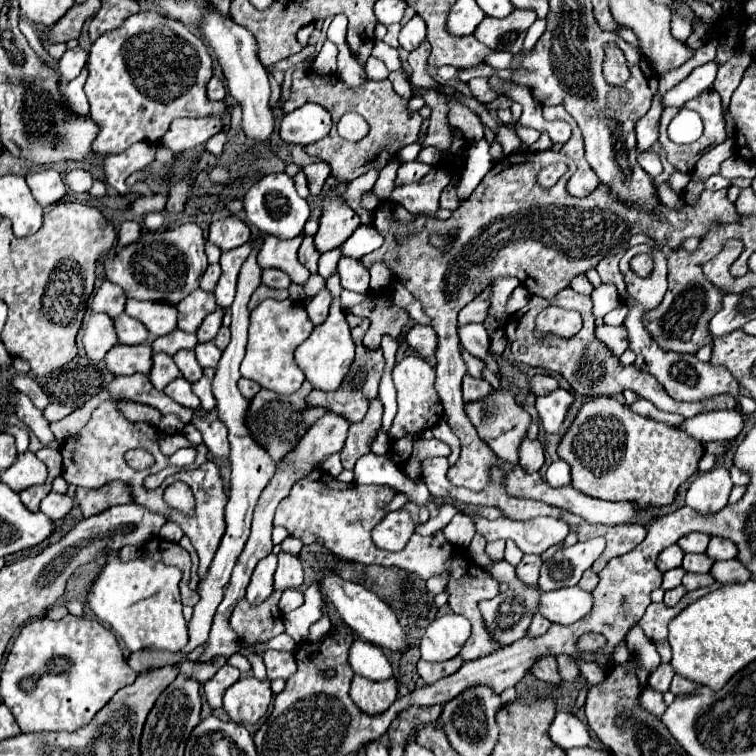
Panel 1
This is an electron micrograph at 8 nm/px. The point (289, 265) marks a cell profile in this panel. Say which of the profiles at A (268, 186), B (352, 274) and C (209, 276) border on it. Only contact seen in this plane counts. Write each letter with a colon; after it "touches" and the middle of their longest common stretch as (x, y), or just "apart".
A: touches (282, 238)
B: apart
C: apart

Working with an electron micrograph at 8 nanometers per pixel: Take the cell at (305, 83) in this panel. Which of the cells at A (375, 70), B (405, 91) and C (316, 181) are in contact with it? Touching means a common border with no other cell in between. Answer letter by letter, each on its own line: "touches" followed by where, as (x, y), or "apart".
A: touches (377, 79)
B: touches (395, 90)
C: touches (327, 164)

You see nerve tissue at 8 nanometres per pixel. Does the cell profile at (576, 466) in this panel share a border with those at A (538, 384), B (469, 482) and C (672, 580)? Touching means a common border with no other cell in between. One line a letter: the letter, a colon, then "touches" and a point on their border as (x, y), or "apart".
A: apart
B: touches (603, 499)
C: apart

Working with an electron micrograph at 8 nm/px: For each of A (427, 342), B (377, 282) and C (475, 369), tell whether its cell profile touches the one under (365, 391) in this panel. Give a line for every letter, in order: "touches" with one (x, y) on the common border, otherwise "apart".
A: apart
B: apart
C: apart

